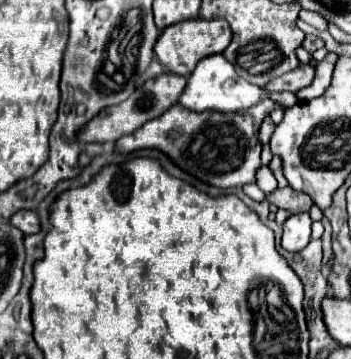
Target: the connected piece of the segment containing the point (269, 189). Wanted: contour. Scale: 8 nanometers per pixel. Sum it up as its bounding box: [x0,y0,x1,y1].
[257,167,277,195]

